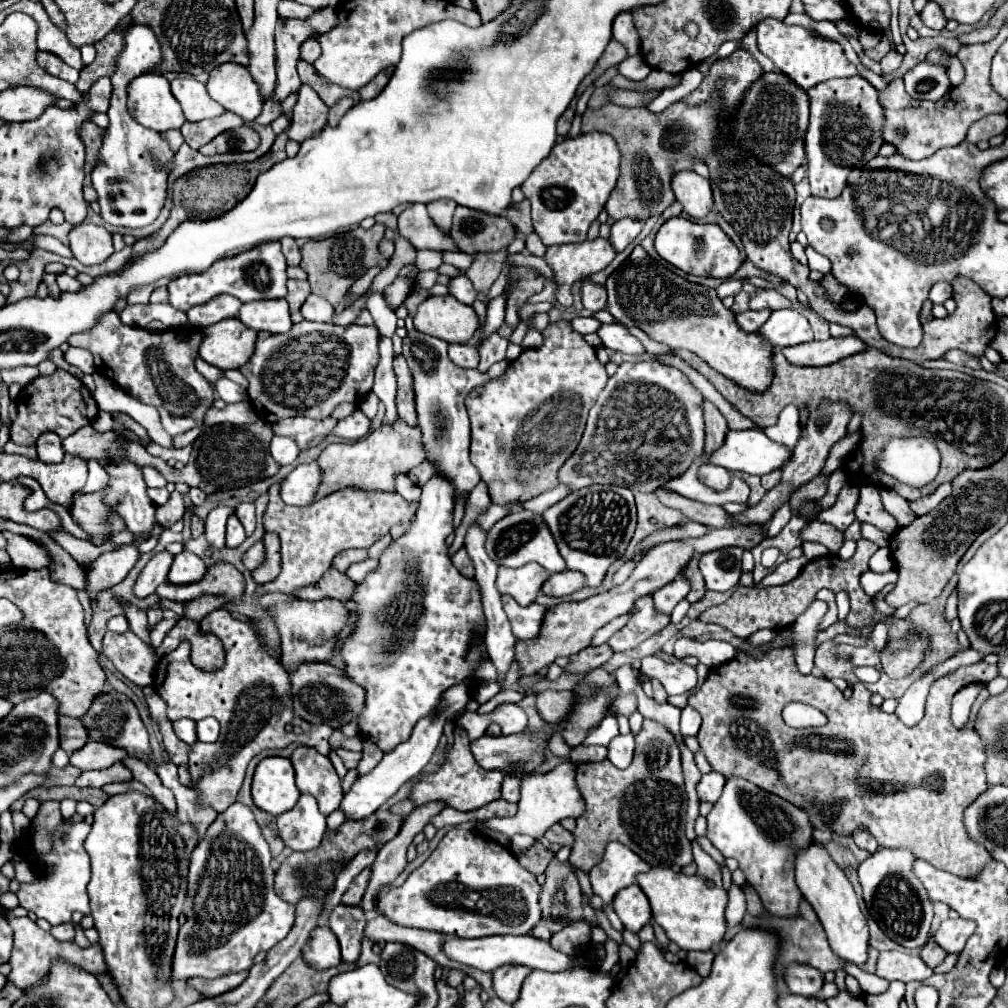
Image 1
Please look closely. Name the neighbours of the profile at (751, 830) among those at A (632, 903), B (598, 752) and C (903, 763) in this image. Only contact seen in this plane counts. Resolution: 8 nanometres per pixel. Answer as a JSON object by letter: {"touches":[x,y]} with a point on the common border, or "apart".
{"A":"apart","B":"apart","C":{"touches":[774,794]}}

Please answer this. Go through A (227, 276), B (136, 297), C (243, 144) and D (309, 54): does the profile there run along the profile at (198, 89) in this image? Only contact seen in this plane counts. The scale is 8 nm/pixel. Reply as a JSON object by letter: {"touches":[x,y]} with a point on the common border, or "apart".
{"A":"apart","B":"apart","C":"apart","D":"apart"}

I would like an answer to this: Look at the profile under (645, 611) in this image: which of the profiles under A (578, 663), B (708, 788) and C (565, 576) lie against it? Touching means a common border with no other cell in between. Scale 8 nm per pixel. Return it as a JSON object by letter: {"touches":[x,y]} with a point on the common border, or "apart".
{"A":{"touches":[609,646]},"B":"apart","C":"apart"}

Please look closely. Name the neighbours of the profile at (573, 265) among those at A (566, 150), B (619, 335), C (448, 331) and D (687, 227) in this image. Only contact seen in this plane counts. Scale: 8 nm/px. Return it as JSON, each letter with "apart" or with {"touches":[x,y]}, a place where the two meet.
{"A":{"touches":[567,242]},"B":"apart","C":"apart","D":"apart"}

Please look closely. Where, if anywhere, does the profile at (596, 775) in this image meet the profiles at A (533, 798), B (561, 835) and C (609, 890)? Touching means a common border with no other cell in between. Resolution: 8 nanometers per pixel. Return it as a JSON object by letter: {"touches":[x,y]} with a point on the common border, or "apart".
{"A":{"touches":[579,792]},"B":{"touches":[574,839]},"C":{"touches":[636,853]}}

